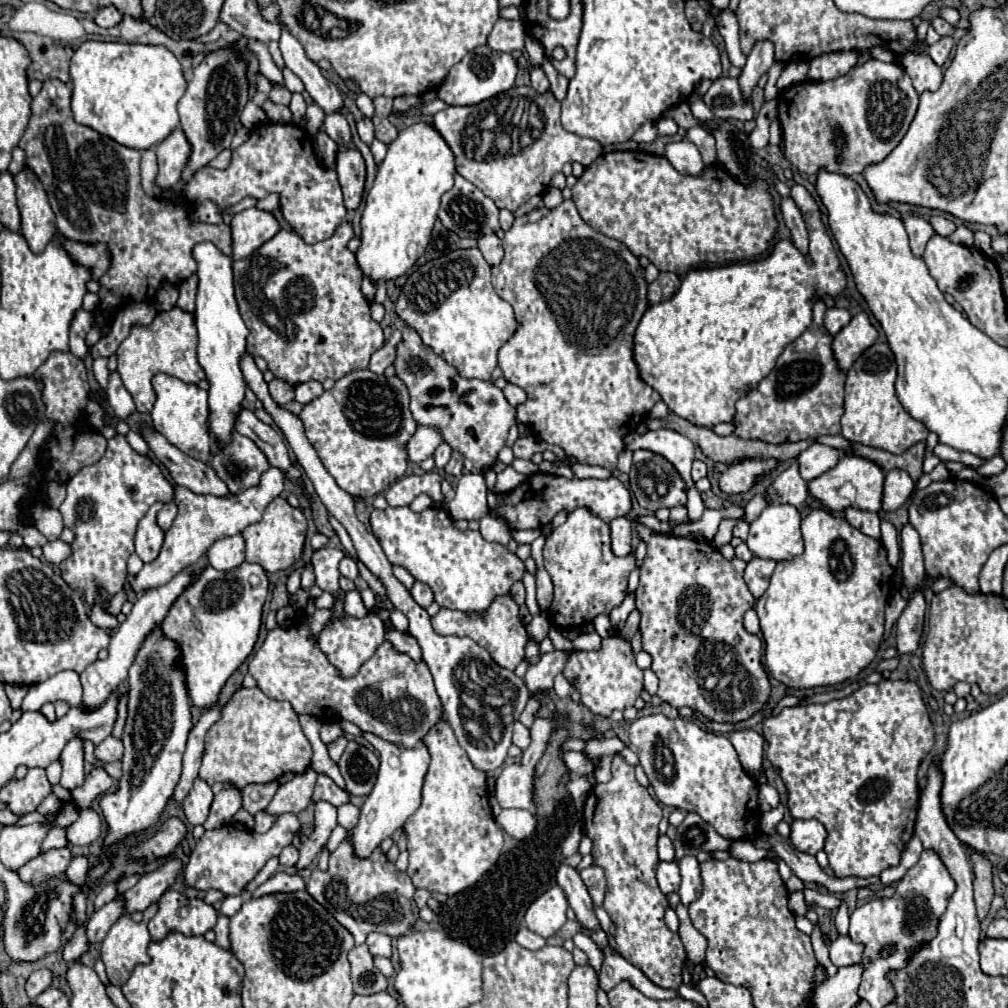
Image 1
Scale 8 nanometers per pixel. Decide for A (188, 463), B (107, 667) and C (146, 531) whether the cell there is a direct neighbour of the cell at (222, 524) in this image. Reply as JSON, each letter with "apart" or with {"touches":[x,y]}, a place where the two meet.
{"A":{"touches":[200,494]},"B":{"touches":[169,579]},"C":{"touches":[159,550]}}

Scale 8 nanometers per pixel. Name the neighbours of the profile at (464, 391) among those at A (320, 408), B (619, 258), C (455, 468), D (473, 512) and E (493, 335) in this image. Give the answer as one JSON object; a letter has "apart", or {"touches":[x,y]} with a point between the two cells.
{"A":{"touches":[409,398]},"B":{"touches":[516,414]},"C":{"touches":[463,456]},"D":{"touches":[474,472]},"E":{"touches":[443,357]}}

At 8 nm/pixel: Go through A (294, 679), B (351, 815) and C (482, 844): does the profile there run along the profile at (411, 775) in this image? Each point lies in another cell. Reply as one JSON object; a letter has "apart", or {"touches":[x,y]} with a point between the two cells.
{"A":{"touches":[392,742]},"B":{"touches":[356,822]},"C":{"touches":[423,782]}}

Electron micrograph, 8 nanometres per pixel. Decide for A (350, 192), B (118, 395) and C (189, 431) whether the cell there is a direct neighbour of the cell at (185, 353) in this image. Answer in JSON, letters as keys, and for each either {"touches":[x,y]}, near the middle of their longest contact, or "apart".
{"A":"apart","B":{"touches":[127,390]},"C":{"touches":[167,374]}}

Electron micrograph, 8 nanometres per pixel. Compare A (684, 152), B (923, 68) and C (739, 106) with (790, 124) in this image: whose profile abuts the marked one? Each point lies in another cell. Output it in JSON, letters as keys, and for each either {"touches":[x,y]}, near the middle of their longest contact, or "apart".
{"A":"apart","B":{"touches":[909,77]},"C":"apart"}

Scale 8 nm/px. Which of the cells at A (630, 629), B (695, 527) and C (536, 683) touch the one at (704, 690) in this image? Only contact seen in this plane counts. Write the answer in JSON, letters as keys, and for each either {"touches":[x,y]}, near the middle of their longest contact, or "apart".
{"A":{"touches":[639,618]},"B":{"touches":[688,537]},"C":"apart"}

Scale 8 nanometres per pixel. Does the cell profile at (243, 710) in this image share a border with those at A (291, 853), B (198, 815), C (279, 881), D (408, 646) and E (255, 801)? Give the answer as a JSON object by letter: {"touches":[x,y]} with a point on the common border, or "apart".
{"A":"apart","B":{"touches":[204,780]},"C":"apart","D":"apart","E":{"touches":[258,783]}}

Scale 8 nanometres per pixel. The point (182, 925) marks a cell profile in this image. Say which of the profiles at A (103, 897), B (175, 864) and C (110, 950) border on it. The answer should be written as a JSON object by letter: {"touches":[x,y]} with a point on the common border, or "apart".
{"A":"apart","B":{"touches":[162,894]},"C":{"touches":[154,914]}}

